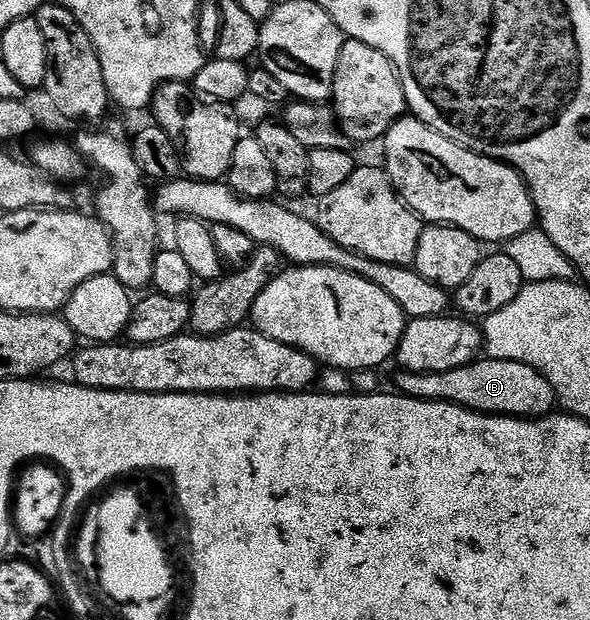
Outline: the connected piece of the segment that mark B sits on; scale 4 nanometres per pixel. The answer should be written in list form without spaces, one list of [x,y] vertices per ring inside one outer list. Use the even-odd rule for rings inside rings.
[[[479,357],[467,366],[457,366],[443,374],[411,374],[399,373],[397,393],[406,395],[407,398],[423,398],[425,402],[455,402],[469,410],[475,410],[481,414],[506,414],[509,418],[542,418],[555,409],[556,399],[552,384],[523,362],[512,360],[496,360],[495,358]]]

